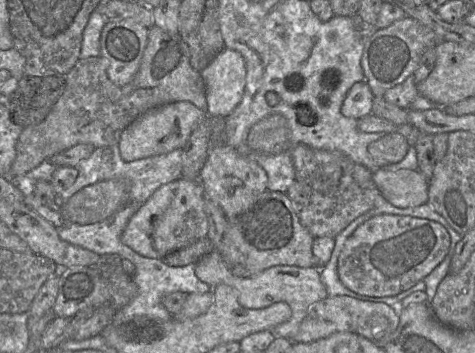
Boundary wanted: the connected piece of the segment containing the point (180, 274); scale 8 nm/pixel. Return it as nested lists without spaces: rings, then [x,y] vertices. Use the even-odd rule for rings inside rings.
[[[131,257],[131,263],[133,264],[133,279],[137,284],[137,293],[126,306],[117,311],[112,325],[119,325],[137,317],[149,317],[160,321],[172,320],[174,319],[173,315],[162,302],[166,295],[177,291],[186,294],[213,291],[213,287],[202,282],[196,276],[197,263],[174,267],[166,263],[146,264],[138,257]]]

